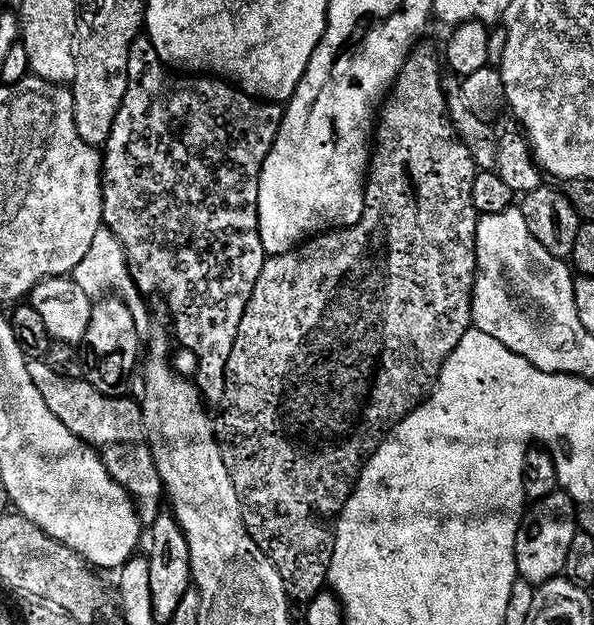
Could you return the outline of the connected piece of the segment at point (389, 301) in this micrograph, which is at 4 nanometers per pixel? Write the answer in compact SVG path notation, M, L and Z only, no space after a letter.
M418 44L414 46L409 58L403 64L403 68L399 72L396 82L393 84L392 90L389 91L388 101L384 103L383 109L379 114L379 121L375 126L375 149L371 154L371 173L367 178L365 188L365 214L359 220L359 224L350 226L348 230L338 230L328 234L320 235L316 238L309 239L308 242L297 247L296 250L289 254L280 254L278 258L269 258L266 261L263 272L259 276L259 280L255 284L255 292L251 296L251 300L247 304L247 308L243 312L243 320L239 324L238 338L235 340L234 351L231 352L230 362L226 368L226 394L223 403L223 411L221 414L221 422L216 423L217 442L221 446L223 452L223 464L227 464L227 472L231 476L231 480L235 484L235 492L241 501L241 515L245 521L245 526L249 530L250 536L255 540L255 544L259 544L259 548L271 560L271 564L275 564L275 568L279 572L279 576L285 585L285 591L289 594L290 599L294 603L302 602L308 604L314 598L323 593L329 581L329 569L331 568L331 560L333 559L333 546L337 542L335 533L337 528L337 519L341 517L341 513L345 510L347 500L353 494L353 487L361 478L361 473L366 464L371 460L371 456L381 447L383 440L387 435L395 429L396 426L404 420L408 414L414 414L416 410L429 400L429 395L433 389L437 387L437 381L441 375L441 369L446 360L451 356L451 352L459 344L459 340L463 340L465 333L473 326L473 285L477 283L477 220L478 212L473 206L471 187L475 184L475 176L479 172L476 164L473 163L471 152L467 150L460 139L457 137L456 128L449 115L448 100L445 98L445 90L443 84L443 58L433 46L425 46L426 44Z

